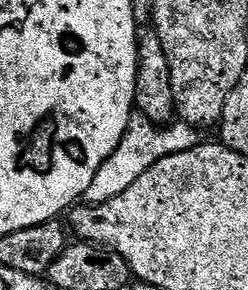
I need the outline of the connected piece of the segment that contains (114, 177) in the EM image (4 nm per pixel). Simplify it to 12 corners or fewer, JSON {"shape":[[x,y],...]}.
{"shape":[[133,114],[83,203],[130,190],[162,158],[201,143],[191,124]]}

